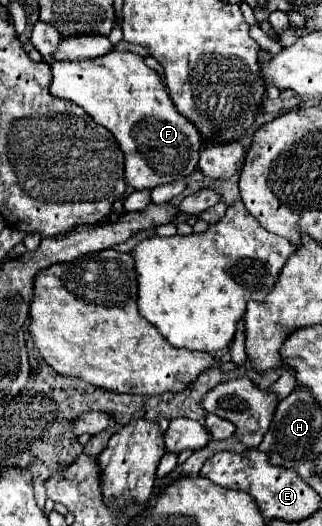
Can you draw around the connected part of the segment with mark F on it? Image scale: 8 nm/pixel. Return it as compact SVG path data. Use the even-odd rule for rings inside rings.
M112 50L110 54L102 58L92 58L84 62L54 62L52 74L54 74L54 80L50 86L52 96L76 102L80 108L84 108L94 118L96 124L108 128L114 134L114 138L120 144L120 150L124 152L126 182L134 190L154 188L166 182L182 180L194 172L198 158L200 158L200 134L182 114L176 112L168 96L168 88L162 82L160 74L148 68L142 56Z

